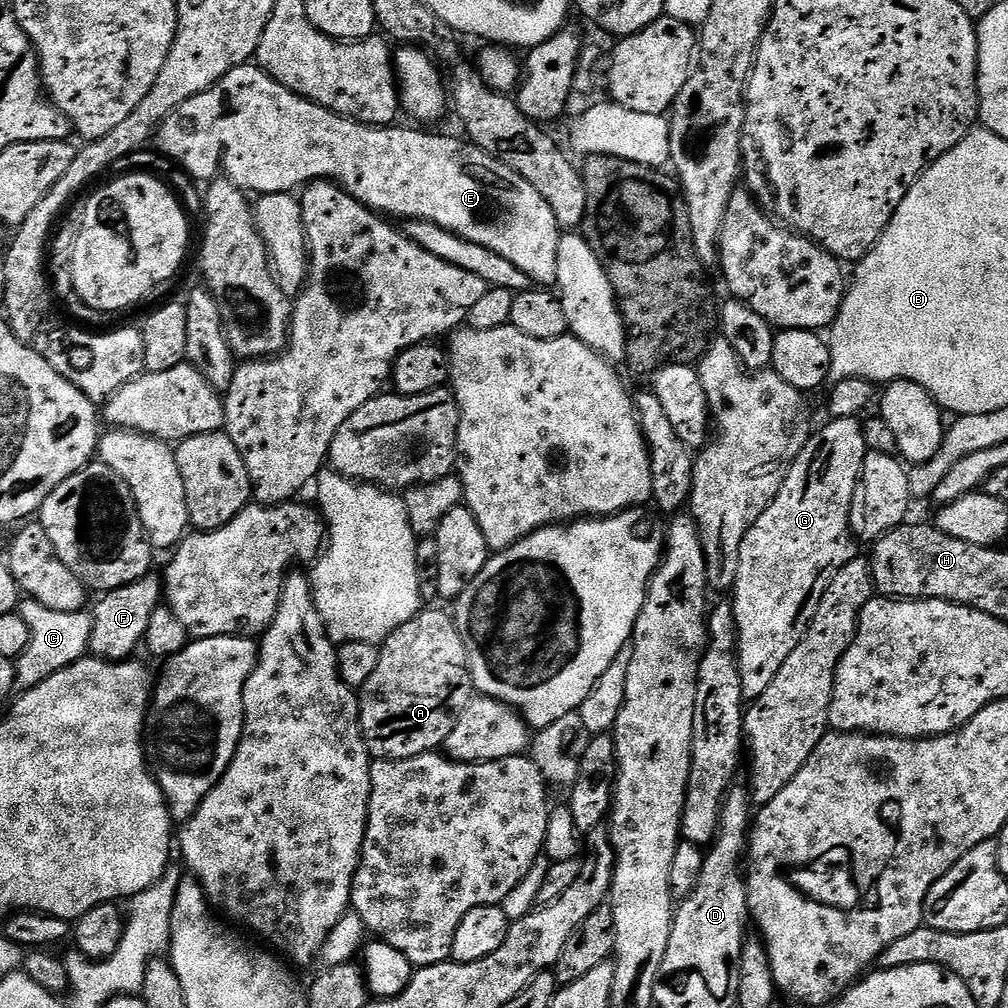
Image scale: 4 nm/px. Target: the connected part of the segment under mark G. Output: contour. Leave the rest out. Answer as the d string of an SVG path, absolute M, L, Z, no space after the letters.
M857 417L832 418L825 428L817 427L806 442L802 454L790 466L782 482L782 490L762 510L762 518L750 526L746 538L742 538L742 550L738 554L738 578L730 593L730 603L736 619L736 661L742 678L742 694L745 701L757 700L770 682L782 670L786 658L794 654L794 646L802 642L826 586L846 566L857 559L858 541L852 534L852 504L858 495L860 471L868 447L864 441L864 426Z

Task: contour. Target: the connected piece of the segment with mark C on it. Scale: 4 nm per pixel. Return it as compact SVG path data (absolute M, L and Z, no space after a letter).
M31 598L21 599L18 611L26 622L26 626L30 626L30 642L26 650L15 659L17 689L27 690L38 686L46 682L50 674L58 674L58 670L83 660L89 655L88 647L92 629L91 611L50 610L50 606L42 606Z

